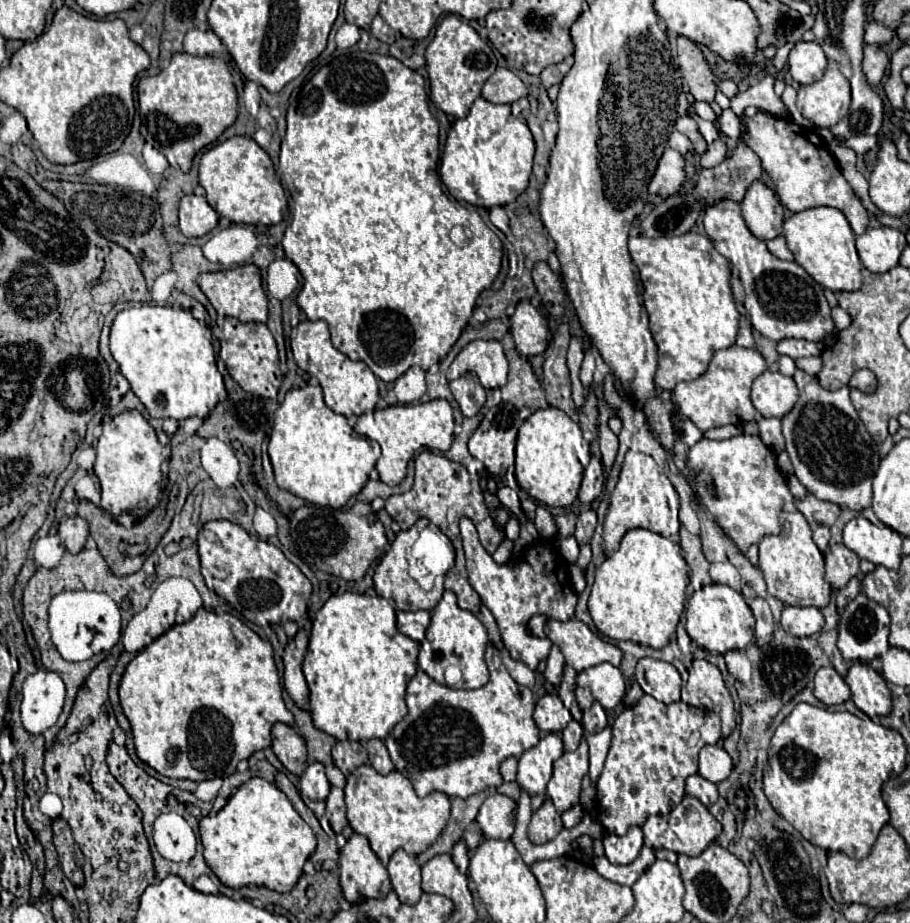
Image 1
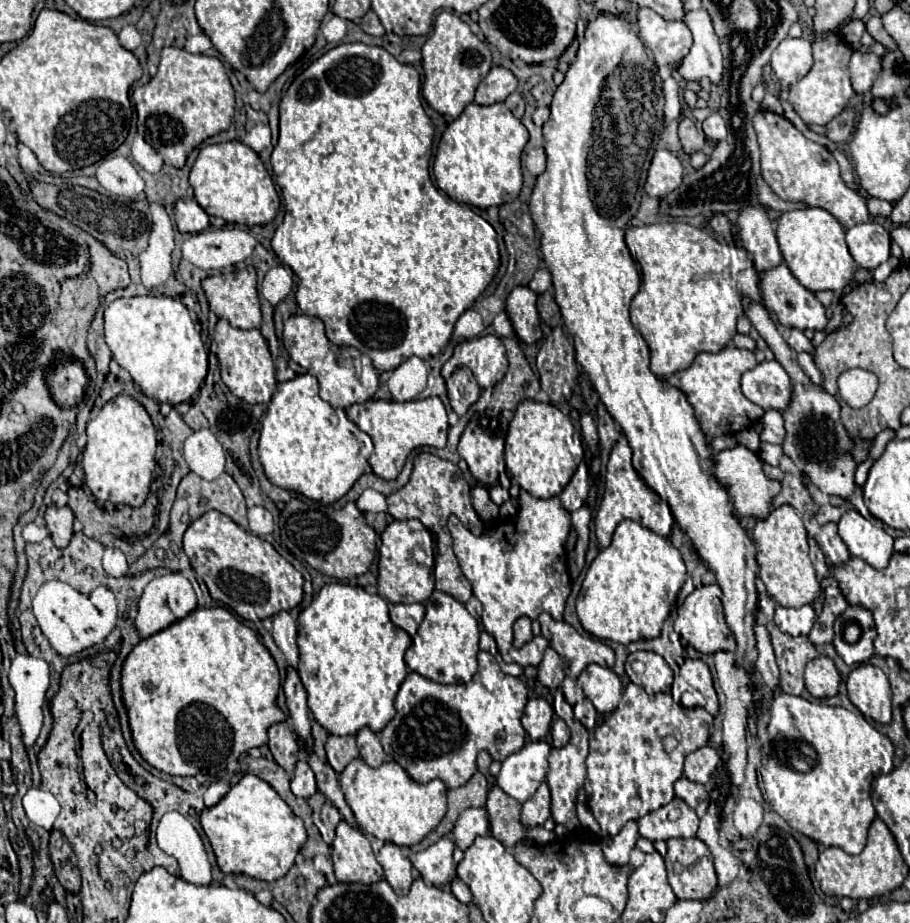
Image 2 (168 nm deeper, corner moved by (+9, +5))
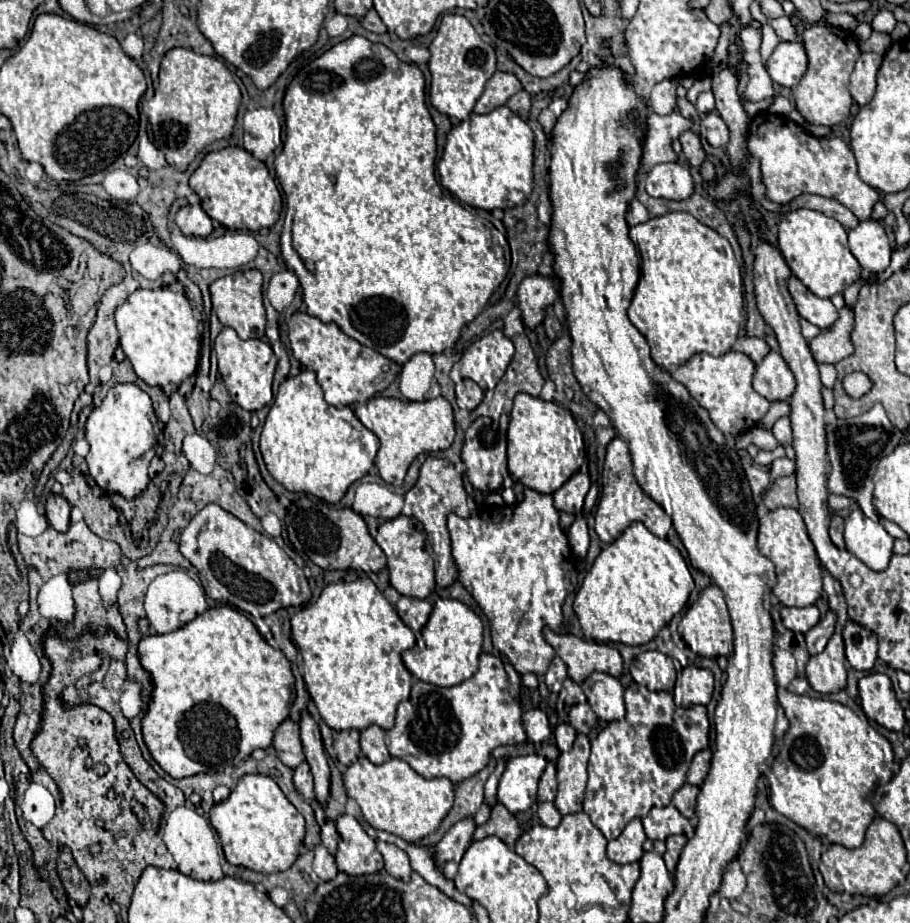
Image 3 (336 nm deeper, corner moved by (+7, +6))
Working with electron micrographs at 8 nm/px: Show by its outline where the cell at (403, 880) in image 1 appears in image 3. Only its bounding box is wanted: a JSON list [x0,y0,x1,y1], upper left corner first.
[378,842,412,882]

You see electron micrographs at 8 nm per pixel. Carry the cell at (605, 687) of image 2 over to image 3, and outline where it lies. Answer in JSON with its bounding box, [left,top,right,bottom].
[582,672,624,722]

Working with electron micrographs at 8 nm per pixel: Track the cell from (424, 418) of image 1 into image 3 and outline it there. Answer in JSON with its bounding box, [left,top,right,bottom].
[354,396,456,486]

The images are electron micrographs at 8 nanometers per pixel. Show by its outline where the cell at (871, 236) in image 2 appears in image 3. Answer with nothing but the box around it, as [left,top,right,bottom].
[848,220,890,272]

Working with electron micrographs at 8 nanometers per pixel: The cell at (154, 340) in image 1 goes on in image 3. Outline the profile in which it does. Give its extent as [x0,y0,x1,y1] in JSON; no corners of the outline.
[116,288,200,384]

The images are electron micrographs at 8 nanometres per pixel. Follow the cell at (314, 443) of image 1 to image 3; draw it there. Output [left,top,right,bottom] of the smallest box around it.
[260,370,378,502]

